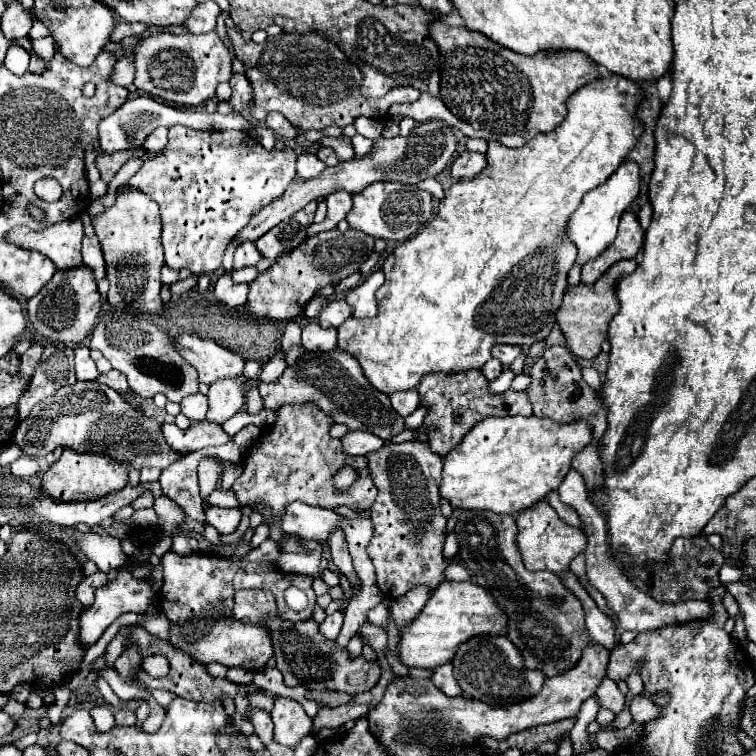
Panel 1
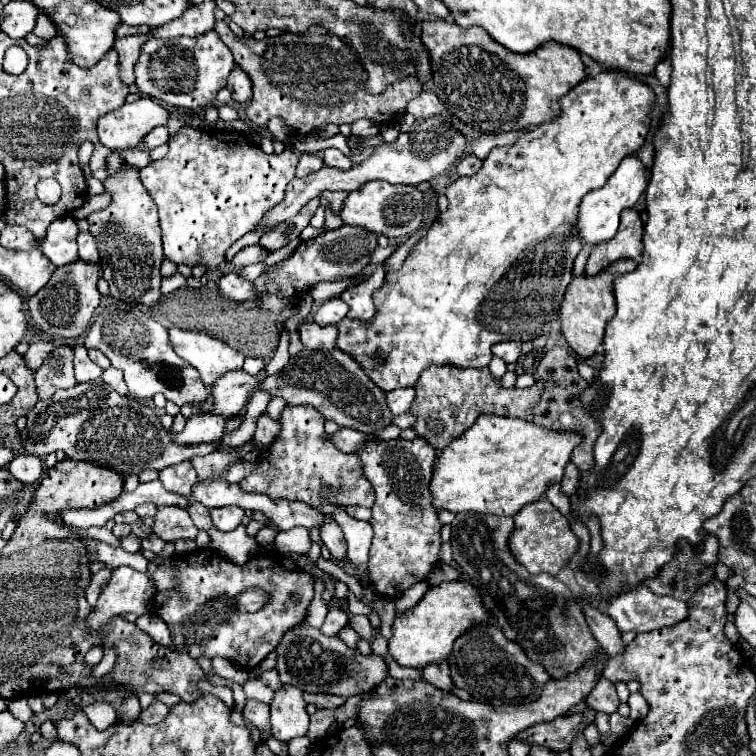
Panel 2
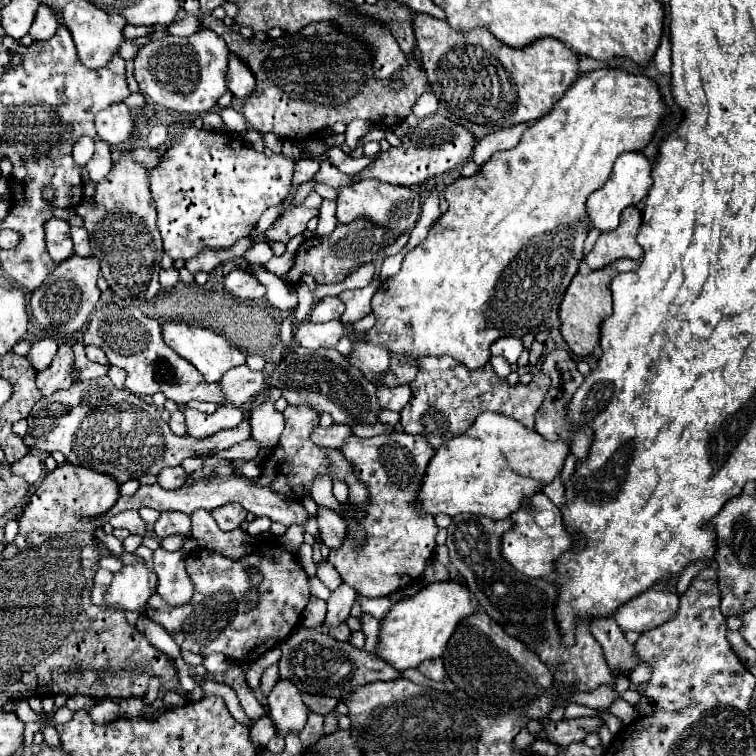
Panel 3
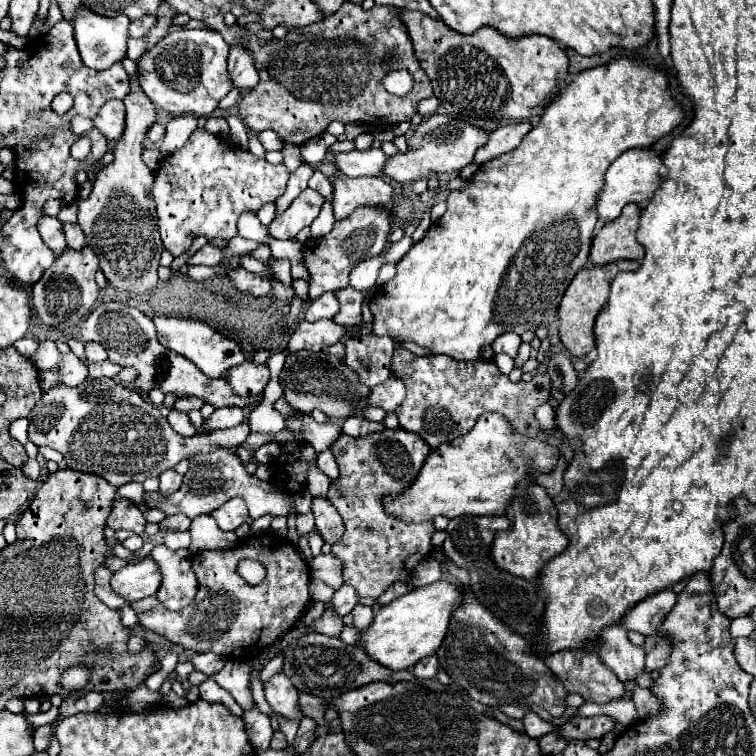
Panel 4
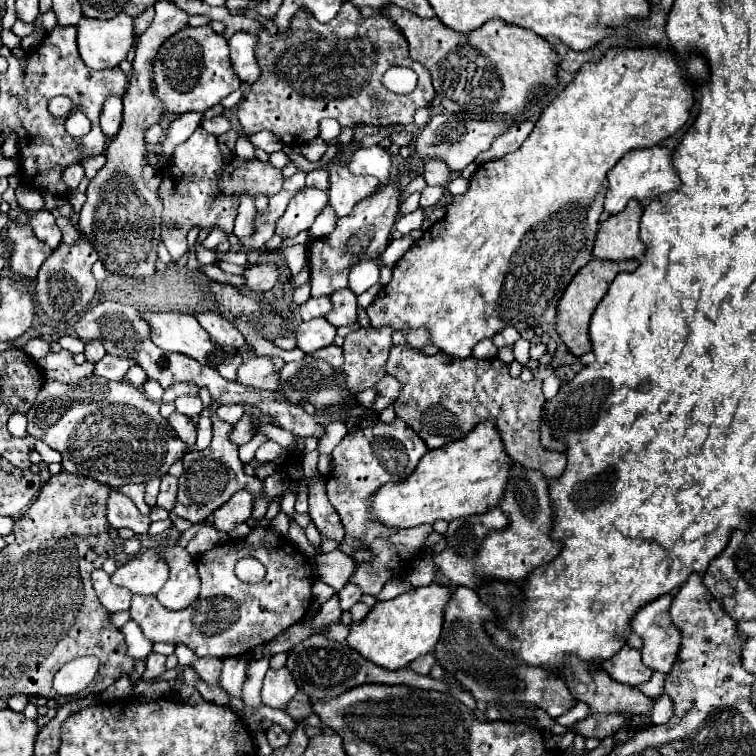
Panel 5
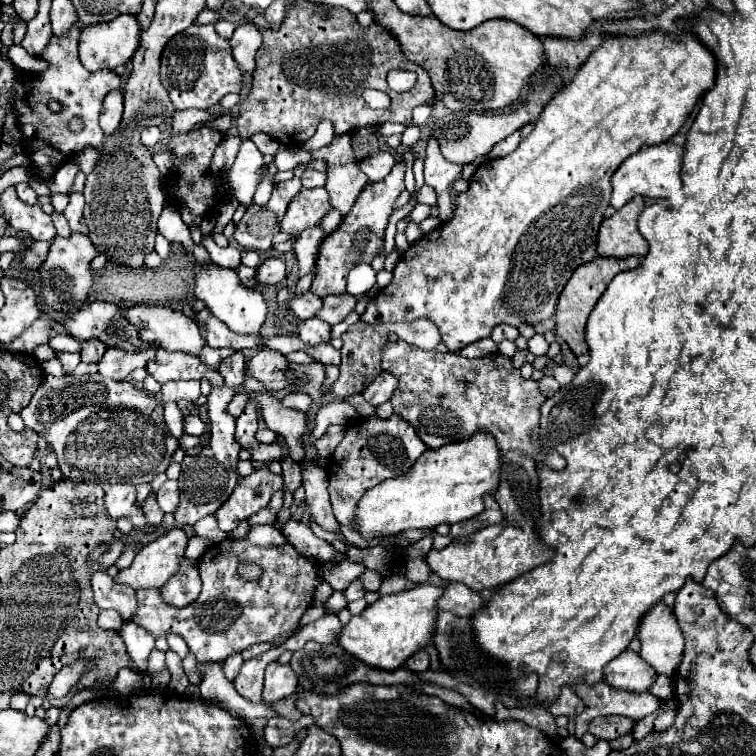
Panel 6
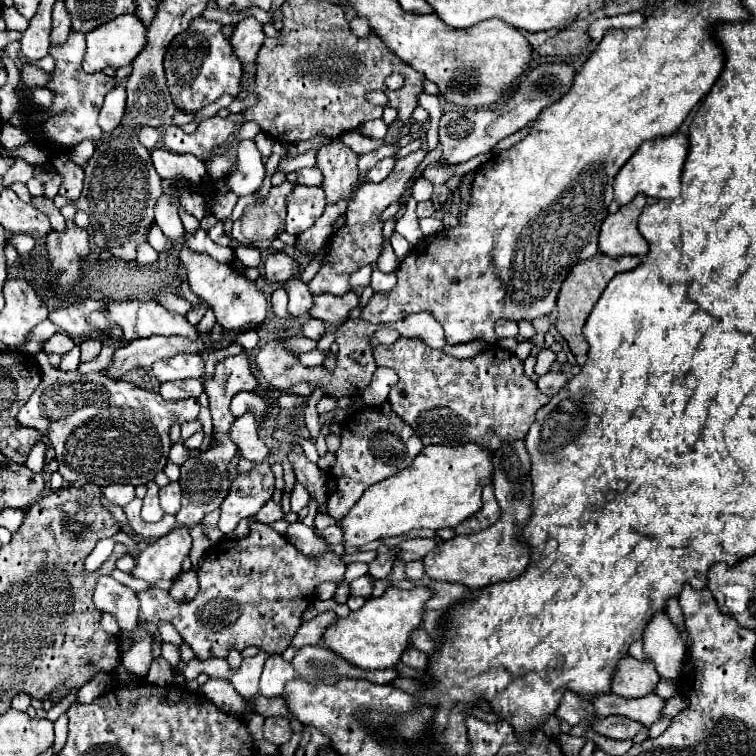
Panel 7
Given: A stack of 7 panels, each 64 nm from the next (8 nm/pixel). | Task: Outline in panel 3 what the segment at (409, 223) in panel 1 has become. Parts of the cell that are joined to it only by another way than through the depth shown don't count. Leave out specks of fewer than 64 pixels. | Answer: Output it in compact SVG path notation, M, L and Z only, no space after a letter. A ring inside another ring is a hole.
M360 180L348 188L342 188L338 192L338 196L340 196L340 200L336 200L336 204L338 204L336 216L344 224L364 218L374 226L390 230L392 234L404 234L404 232L412 230L420 218L422 204L420 204L420 192L416 188L384 184L380 180Z

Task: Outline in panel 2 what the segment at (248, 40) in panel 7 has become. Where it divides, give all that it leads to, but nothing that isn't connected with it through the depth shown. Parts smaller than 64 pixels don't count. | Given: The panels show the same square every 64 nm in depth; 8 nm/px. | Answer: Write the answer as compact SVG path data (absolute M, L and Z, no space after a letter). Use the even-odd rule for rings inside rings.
M236 66L228 76L228 90L232 90L232 100L236 104L246 104L252 98L252 82L248 80L248 74Z

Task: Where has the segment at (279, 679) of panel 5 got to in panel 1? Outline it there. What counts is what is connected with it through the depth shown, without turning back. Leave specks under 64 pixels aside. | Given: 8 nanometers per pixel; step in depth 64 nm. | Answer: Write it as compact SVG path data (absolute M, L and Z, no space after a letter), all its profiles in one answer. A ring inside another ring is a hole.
M278 696L272 710L274 740L282 746L296 748L304 736L312 732L312 718L304 712L302 704L292 698Z

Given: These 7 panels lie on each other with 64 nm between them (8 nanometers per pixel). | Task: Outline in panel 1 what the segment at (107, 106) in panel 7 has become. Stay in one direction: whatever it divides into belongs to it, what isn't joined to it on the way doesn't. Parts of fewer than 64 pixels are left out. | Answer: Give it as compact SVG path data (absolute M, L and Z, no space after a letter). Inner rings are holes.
M138 96L134 100L126 100L114 114L110 114L108 118L104 118L98 126L100 132L100 148L104 154L114 154L114 152L122 152L122 150L134 150L140 148L144 144L144 140L160 126L174 126L174 124L182 124L182 126L190 126L190 128L198 128L198 130L250 130L250 122L242 116L242 114L208 114L206 110L176 110L172 106L160 104L150 96Z

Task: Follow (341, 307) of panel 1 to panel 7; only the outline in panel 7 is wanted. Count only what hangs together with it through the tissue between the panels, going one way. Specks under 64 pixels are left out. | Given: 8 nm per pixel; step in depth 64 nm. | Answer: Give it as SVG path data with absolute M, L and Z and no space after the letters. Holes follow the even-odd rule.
M290 280L288 282L288 296L290 296L290 302L288 302L288 312L290 316L296 316L296 318L308 318L310 314L310 308L314 306L314 296L310 294L308 286L302 284L302 280Z

